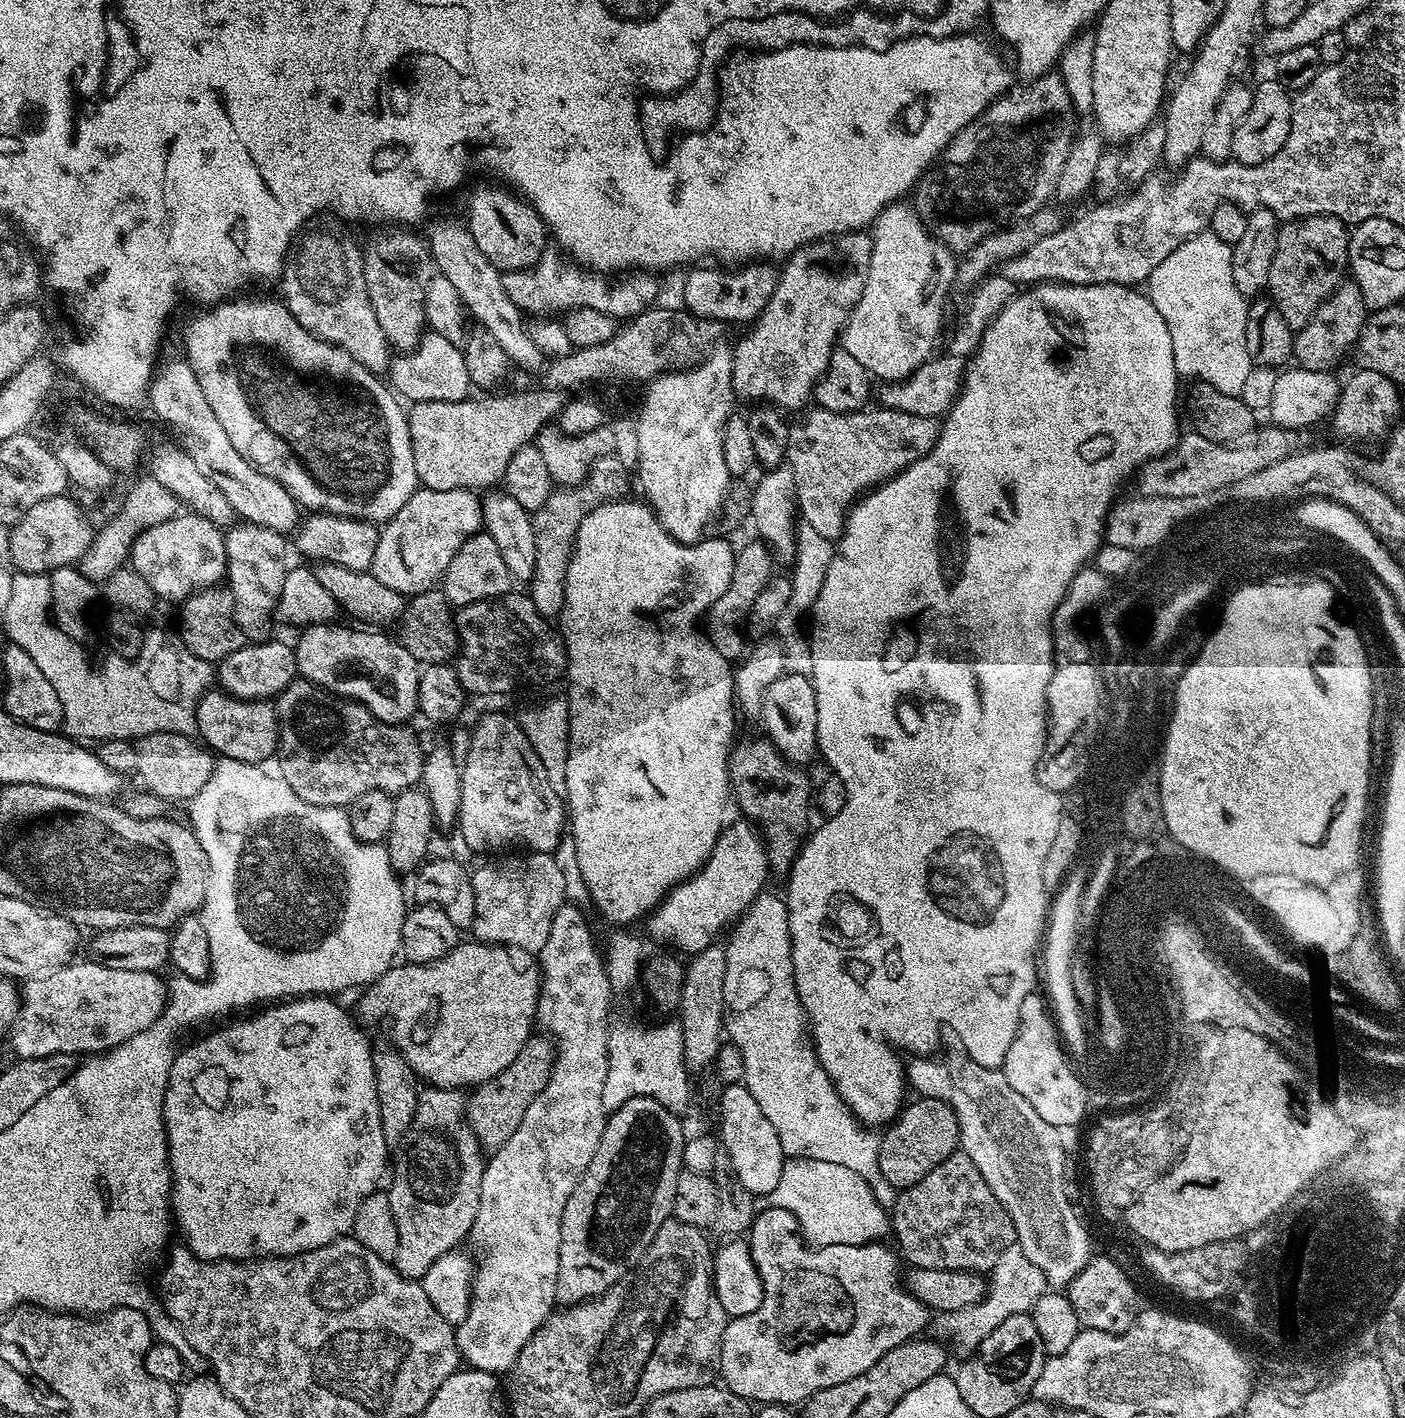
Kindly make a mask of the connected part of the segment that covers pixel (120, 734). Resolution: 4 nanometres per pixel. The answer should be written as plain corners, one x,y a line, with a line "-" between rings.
22,572
13,575
13,590
6,612
2,616
4,628
8,631
8,640
22,646
30,658
34,658
38,670
46,674
50,686
54,686
54,694
58,694
58,702
62,702
64,722
63,731
73,738
84,742
101,740
131,740
150,735
158,731
170,731
191,737
196,731
197,703
209,691
214,680
214,668
209,661
198,658
186,650
175,635
162,629
145,631
141,650
135,659
108,654
101,668
92,668
79,639
73,638
53,621
50,615
52,599
50,598
50,582
47,575
38,572

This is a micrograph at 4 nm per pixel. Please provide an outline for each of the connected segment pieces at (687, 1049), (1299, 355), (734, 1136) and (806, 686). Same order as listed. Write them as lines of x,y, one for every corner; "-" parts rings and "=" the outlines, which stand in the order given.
719,943
709,945
708,948
697,952
687,961
680,991
678,1021
684,1047
683,1067
689,1073
700,1072
703,1068
711,1069
715,1065
716,1055
726,1032
725,986
726,954
=
1341,282
1318,306
1318,310
1306,322
1304,328
1295,333
1292,341
1292,360
1306,370
1332,372
1335,364
1356,347
1358,338
1367,322
1370,309
1364,303
1362,290
1355,282
=
743,1083
729,1084
720,1096
720,1132
718,1140
730,1152
734,1162
734,1171
738,1181
755,1198
766,1198
774,1186
778,1186
778,1178
782,1178
782,1166
785,1162
782,1142
778,1142
778,1133
770,1126
770,1118
762,1114
758,1102
754,1102
754,1094
744,1087
=
785,671
770,686
764,695
762,721
767,739
776,747
777,752
797,766
808,766
812,759
817,759
816,735
818,734
818,702
811,679
800,672

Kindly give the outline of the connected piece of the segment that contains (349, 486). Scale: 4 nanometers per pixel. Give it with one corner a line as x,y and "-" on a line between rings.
240,294
229,298
200,313
184,328
184,348
188,365
198,378
198,386
202,386
202,394
206,394
206,402
210,402
210,410
218,417
222,430
230,437
230,443
246,462
250,462
262,474
274,478
292,495
301,509
312,512
329,512
335,516
345,516
355,520
371,520
387,522
392,519
408,499
416,493
418,481
414,470
414,450
410,446
410,426
405,405
398,399
395,391
377,373
366,370
346,350
335,348
320,340
314,334
302,330
290,310
279,299
271,300
268,296
248,296

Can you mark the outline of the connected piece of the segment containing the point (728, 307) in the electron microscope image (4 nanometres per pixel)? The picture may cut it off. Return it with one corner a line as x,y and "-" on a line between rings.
744,262
733,272
727,272
724,266
716,266
720,268
700,268
704,266
696,266
691,269
692,272
684,280
684,304
691,315
697,320
718,320
732,324
751,325
762,314
762,310
766,310
766,306
770,302
770,298
774,294
774,286
778,286
778,278
780,277
777,265
772,262

